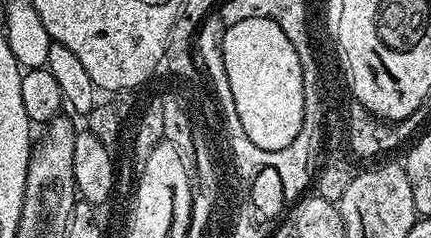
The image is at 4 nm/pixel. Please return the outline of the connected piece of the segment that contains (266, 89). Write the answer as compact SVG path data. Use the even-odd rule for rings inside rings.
M242 50L242 54L223 54L228 84L235 108L249 140L265 150L288 148L302 127L308 89L302 79L302 61L292 50Z

